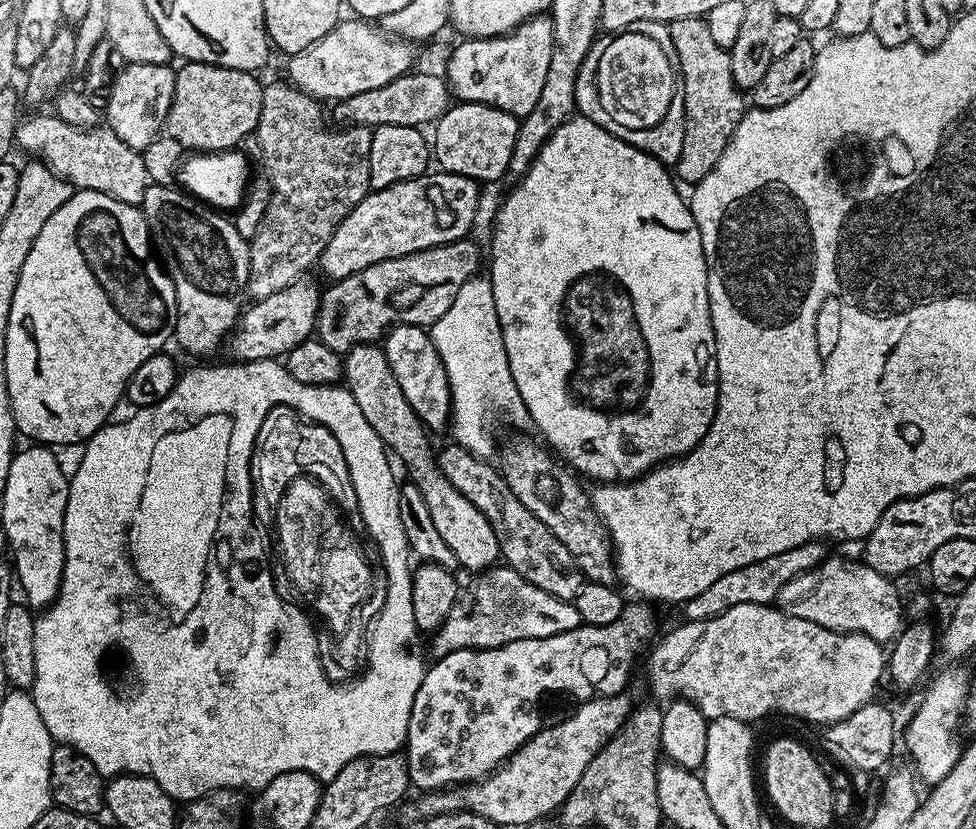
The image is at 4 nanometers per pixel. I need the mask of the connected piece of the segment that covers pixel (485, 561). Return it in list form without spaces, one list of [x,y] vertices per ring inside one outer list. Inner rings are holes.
[[[379,343],[356,344],[348,349],[342,360],[342,380],[350,394],[354,396],[363,417],[370,424],[375,434],[389,453],[394,454],[404,463],[408,471],[407,479],[416,485],[416,489],[426,498],[426,506],[430,510],[430,518],[439,536],[446,541],[446,546],[454,550],[457,565],[471,574],[479,574],[495,565],[501,559],[498,538],[486,522],[486,514],[465,498],[442,474],[437,453],[432,452],[432,444],[428,441],[429,429],[414,414],[414,406],[406,402],[406,394],[402,394],[402,386],[398,386],[398,378],[394,378],[394,370],[390,370],[390,362],[386,362],[386,354]]]

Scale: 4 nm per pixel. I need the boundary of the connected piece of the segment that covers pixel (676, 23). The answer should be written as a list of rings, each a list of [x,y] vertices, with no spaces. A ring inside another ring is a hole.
[[[678,18],[667,25],[666,32],[672,49],[676,51],[675,63],[684,88],[682,154],[676,159],[674,172],[688,186],[694,186],[702,182],[706,174],[714,170],[718,158],[722,158],[734,130],[744,117],[746,96],[734,82],[734,74],[730,74],[728,49],[714,42],[703,18]]]

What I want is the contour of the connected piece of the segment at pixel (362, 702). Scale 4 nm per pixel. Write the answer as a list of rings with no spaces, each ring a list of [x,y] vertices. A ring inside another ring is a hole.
[[[274,359],[274,360],[245,360],[245,361],[243,361],[243,362],[227,362],[227,363],[228,363],[228,364],[216,364],[216,365],[214,365],[214,366],[213,366],[213,368],[192,368],[192,369],[190,369],[190,370],[189,370],[189,372],[188,372],[188,373],[186,373],[186,374],[185,374],[185,376],[184,376],[184,373],[183,373],[183,375],[181,375],[181,376],[180,376],[180,377],[179,377],[179,379],[177,379],[177,381],[176,381],[176,385],[175,385],[175,386],[174,386],[174,390],[173,390],[173,391],[172,391],[172,392],[171,392],[171,394],[170,394],[170,395],[169,395],[169,396],[167,396],[167,397],[166,397],[166,398],[162,398],[162,399],[161,399],[161,400],[159,400],[159,402],[157,402],[157,403],[156,403],[156,404],[151,404],[151,405],[150,405],[150,406],[146,406],[146,407],[145,407],[145,408],[136,408],[136,409],[135,409],[135,411],[133,411],[133,413],[134,413],[134,414],[133,414],[133,416],[132,416],[132,417],[130,417],[130,418],[129,418],[129,420],[120,420],[120,421],[118,421],[118,420],[119,420],[119,419],[117,419],[117,420],[116,420],[116,421],[115,421],[115,422],[109,422],[109,423],[107,423],[107,424],[105,424],[105,425],[104,425],[104,427],[102,427],[102,428],[100,428],[100,429],[98,429],[98,431],[97,431],[97,432],[95,432],[95,433],[94,433],[94,434],[93,434],[93,436],[92,436],[92,437],[90,437],[90,438],[89,438],[89,440],[87,440],[87,442],[86,442],[86,443],[85,443],[85,444],[84,444],[84,445],[83,445],[83,448],[82,448],[82,451],[84,451],[84,453],[82,453],[82,454],[81,454],[81,456],[80,456],[80,465],[78,465],[78,466],[77,466],[77,468],[76,468],[76,473],[75,473],[75,472],[74,472],[74,471],[73,471],[73,472],[72,472],[72,473],[71,473],[71,476],[70,476],[70,483],[69,483],[69,485],[68,485],[68,501],[67,501],[67,502],[66,502],[66,514],[65,514],[65,515],[64,515],[64,573],[63,573],[63,574],[62,574],[62,582],[61,582],[61,583],[60,583],[60,589],[59,589],[59,590],[58,590],[58,594],[57,594],[57,595],[56,595],[56,598],[55,598],[55,600],[53,600],[53,601],[52,601],[52,603],[51,603],[51,604],[49,604],[49,605],[48,605],[48,607],[47,607],[47,608],[45,608],[45,609],[43,609],[43,611],[41,611],[41,612],[40,612],[40,613],[39,613],[39,615],[37,615],[37,616],[36,616],[36,617],[35,617],[35,621],[36,621],[36,625],[35,625],[35,626],[34,626],[34,654],[36,654],[36,653],[38,653],[38,652],[68,652],[68,648],[56,648],[56,644],[72,644],[72,652],[76,652],[76,656],[80,656],[80,660],[96,660],[96,656],[100,656],[100,652],[102,652],[102,651],[103,651],[103,650],[104,650],[104,648],[106,648],[106,647],[107,647],[107,646],[108,646],[108,644],[111,644],[111,643],[113,643],[113,641],[116,641],[116,643],[122,643],[122,644],[123,644],[123,645],[124,645],[124,646],[125,646],[125,647],[129,647],[129,656],[132,656],[132,664],[133,664],[133,665],[135,665],[135,677],[137,677],[137,678],[138,678],[138,682],[139,682],[139,684],[141,684],[141,692],[139,692],[139,693],[138,693],[138,694],[136,694],[136,693],[134,693],[134,694],[133,694],[133,695],[132,695],[132,696],[126,696],[126,697],[124,697],[124,698],[121,698],[121,699],[116,699],[116,700],[112,700],[112,708],[116,708],[116,732],[108,732],[108,728],[104,728],[104,724],[108,724],[108,720],[104,720],[104,716],[92,716],[92,720],[96,720],[96,724],[84,724],[84,720],[80,720],[80,724],[76,724],[76,728],[84,728],[84,740],[72,740],[72,736],[64,736],[64,738],[63,738],[63,739],[62,739],[62,741],[61,741],[61,742],[60,742],[60,743],[62,743],[62,744],[66,744],[66,745],[70,745],[70,746],[71,746],[71,748],[76,748],[76,749],[77,749],[77,750],[79,750],[79,751],[80,751],[80,752],[82,752],[82,753],[84,753],[84,754],[86,754],[86,756],[87,756],[87,757],[88,757],[88,758],[89,758],[89,759],[90,759],[90,762],[93,762],[93,763],[94,763],[94,766],[95,766],[95,769],[96,769],[96,770],[98,770],[98,772],[99,772],[99,774],[100,774],[100,776],[102,776],[102,777],[105,777],[105,778],[111,778],[111,777],[113,777],[113,776],[119,776],[119,775],[121,775],[121,774],[135,774],[135,775],[137,775],[137,776],[148,776],[148,777],[150,777],[150,778],[151,778],[151,780],[153,780],[153,781],[154,781],[154,782],[158,782],[158,786],[162,786],[162,790],[166,790],[166,794],[167,794],[167,795],[168,795],[168,796],[171,796],[171,797],[172,797],[172,799],[173,799],[173,800],[175,800],[175,801],[177,801],[177,802],[191,802],[191,801],[194,801],[194,800],[196,800],[196,799],[197,799],[197,798],[199,798],[199,797],[200,797],[200,796],[205,796],[205,795],[206,795],[206,793],[208,793],[208,792],[213,792],[213,791],[214,791],[214,790],[218,790],[218,789],[219,789],[219,788],[234,788],[234,789],[237,789],[237,790],[245,790],[245,789],[244,789],[244,788],[252,788],[252,789],[251,789],[251,790],[259,790],[259,789],[262,789],[262,788],[265,788],[265,787],[266,787],[266,785],[267,785],[267,784],[268,784],[268,783],[270,783],[270,781],[271,781],[271,780],[273,780],[273,779],[274,779],[274,778],[278,778],[278,774],[286,774],[286,773],[287,773],[287,772],[289,772],[289,771],[290,771],[290,770],[302,770],[302,771],[303,771],[303,772],[309,772],[309,774],[311,774],[311,775],[312,775],[312,776],[314,776],[314,777],[316,777],[316,779],[317,779],[317,780],[319,780],[319,781],[321,781],[321,782],[327,782],[327,781],[329,781],[329,780],[333,780],[333,778],[335,778],[335,776],[336,776],[336,775],[337,775],[337,774],[338,774],[338,770],[342,770],[342,766],[346,766],[346,762],[350,762],[350,761],[351,761],[351,760],[353,760],[353,759],[354,759],[354,758],[358,758],[358,757],[359,757],[359,756],[381,756],[381,755],[382,755],[382,754],[386,754],[386,753],[387,753],[387,752],[400,752],[400,751],[401,751],[401,749],[403,749],[403,748],[404,748],[404,747],[405,747],[405,744],[406,744],[406,741],[407,741],[407,739],[408,739],[408,727],[409,727],[409,726],[410,726],[410,710],[411,710],[411,709],[412,709],[412,707],[413,707],[413,706],[414,706],[414,694],[418,694],[418,686],[422,686],[422,678],[423,678],[423,677],[424,677],[424,673],[425,673],[425,671],[426,671],[426,663],[425,663],[425,664],[424,664],[424,660],[423,660],[423,658],[422,658],[422,657],[420,657],[420,656],[419,656],[419,654],[418,654],[418,653],[416,653],[416,648],[415,648],[415,644],[416,644],[416,637],[418,637],[418,631],[417,631],[417,628],[416,628],[416,624],[415,624],[415,620],[414,620],[414,609],[413,609],[413,599],[412,599],[412,597],[411,597],[411,586],[412,586],[412,575],[413,575],[413,571],[414,571],[414,568],[413,568],[413,565],[412,565],[412,564],[410,564],[410,565],[408,565],[408,560],[409,560],[409,561],[410,561],[410,549],[409,549],[409,546],[408,546],[408,543],[407,543],[407,542],[406,542],[406,530],[402,530],[402,514],[401,514],[401,513],[400,513],[400,492],[392,492],[392,484],[388,484],[388,476],[380,476],[380,468],[372,468],[372,472],[368,472],[368,476],[356,476],[356,468],[349,468],[349,469],[348,469],[348,472],[349,472],[349,476],[350,476],[350,478],[351,478],[351,479],[352,479],[352,482],[353,482],[353,486],[354,486],[354,491],[355,491],[355,493],[356,493],[356,495],[357,495],[357,498],[358,498],[358,506],[359,506],[359,507],[360,507],[360,510],[361,510],[361,514],[362,514],[362,520],[363,520],[363,522],[364,522],[364,525],[365,525],[365,526],[366,526],[366,530],[367,530],[367,531],[368,531],[368,535],[369,535],[369,536],[371,536],[371,537],[373,537],[373,538],[374,538],[374,539],[375,539],[375,541],[376,541],[376,545],[377,545],[377,546],[378,546],[378,550],[379,550],[379,551],[380,551],[380,556],[381,556],[381,558],[382,558],[382,562],[383,562],[383,563],[384,563],[384,569],[385,569],[385,570],[386,570],[386,602],[385,602],[385,603],[384,603],[384,605],[383,605],[383,606],[382,606],[382,610],[381,610],[381,611],[380,611],[380,612],[379,612],[379,614],[378,614],[378,615],[377,615],[377,616],[376,616],[376,619],[375,619],[375,620],[373,620],[373,621],[372,621],[372,623],[371,623],[371,625],[370,625],[370,635],[369,635],[369,636],[368,636],[368,637],[367,637],[367,640],[366,640],[366,645],[367,645],[367,647],[368,647],[368,659],[367,659],[367,663],[366,663],[366,667],[365,667],[365,668],[364,668],[364,669],[363,669],[363,671],[361,671],[361,672],[360,672],[360,673],[359,673],[359,675],[357,675],[357,676],[356,676],[356,677],[355,677],[355,678],[351,678],[351,679],[347,679],[347,680],[345,680],[345,681],[343,681],[343,682],[333,682],[333,681],[331,681],[331,680],[329,680],[329,679],[328,679],[328,676],[327,676],[327,675],[326,675],[326,674],[325,674],[325,673],[324,673],[324,667],[323,667],[323,665],[322,665],[322,664],[321,664],[321,662],[320,662],[320,654],[319,654],[319,650],[318,650],[318,648],[317,648],[317,637],[316,637],[316,636],[315,636],[315,635],[314,635],[314,632],[313,632],[313,629],[312,629],[312,628],[310,628],[310,629],[308,629],[308,628],[296,628],[296,616],[295,616],[295,614],[294,614],[294,613],[292,613],[292,612],[287,612],[287,610],[286,610],[286,609],[284,609],[284,603],[285,603],[285,601],[284,601],[284,600],[283,600],[283,599],[282,599],[282,597],[281,597],[281,596],[280,596],[280,595],[279,595],[279,593],[277,593],[277,592],[276,592],[276,581],[275,581],[275,579],[274,579],[274,572],[271,572],[271,570],[270,570],[270,569],[268,569],[268,552],[267,552],[267,550],[266,550],[266,549],[264,549],[264,540],[263,540],[263,538],[262,538],[262,537],[260,537],[260,532],[259,532],[259,530],[258,530],[258,529],[256,529],[256,524],[255,524],[255,523],[257,523],[257,521],[256,521],[256,520],[255,520],[255,519],[254,519],[254,515],[253,515],[253,491],[252,491],[252,481],[253,481],[253,477],[252,477],[252,472],[251,472],[251,460],[252,460],[252,453],[251,453],[251,452],[252,452],[252,450],[253,450],[253,445],[254,445],[254,444],[255,444],[255,443],[256,443],[256,442],[257,442],[257,440],[258,440],[258,438],[259,438],[259,428],[260,428],[260,427],[262,427],[262,426],[264,426],[264,419],[265,419],[265,418],[266,418],[266,416],[267,416],[267,412],[268,412],[268,411],[269,411],[269,410],[271,410],[271,408],[272,408],[272,407],[278,407],[278,406],[280,406],[280,405],[284,405],[284,406],[286,406],[286,407],[292,407],[292,408],[293,408],[293,409],[294,409],[294,411],[296,411],[296,412],[298,412],[298,413],[300,413],[300,415],[301,415],[301,416],[302,416],[302,417],[303,417],[303,418],[304,418],[304,419],[305,419],[305,420],[308,420],[308,421],[312,421],[312,422],[314,422],[314,423],[320,423],[320,424],[321,424],[321,423],[322,423],[322,421],[323,421],[323,420],[324,420],[324,384],[307,384],[307,383],[306,383],[306,382],[298,382],[298,378],[293,378],[293,379],[292,379],[292,380],[288,380],[288,370],[287,370],[287,367],[285,367],[285,365],[284,365],[284,364],[283,364],[283,363],[281,363],[281,361],[280,361],[280,360],[279,360],[279,359]],[[124,590],[137,590],[137,591],[140,591],[140,595],[142,595],[142,596],[144,596],[144,600],[145,600],[145,601],[147,601],[147,602],[148,602],[148,603],[149,603],[149,609],[148,609],[148,613],[147,613],[147,614],[135,614],[135,615],[131,615],[131,614],[130,614],[130,615],[129,615],[129,616],[126,616],[126,615],[123,615],[123,616],[122,616],[122,617],[120,617],[120,610],[119,610],[119,603],[121,603],[121,601],[122,601],[122,599],[123,599],[123,598],[122,598],[122,593],[123,593],[123,591],[124,591]]]

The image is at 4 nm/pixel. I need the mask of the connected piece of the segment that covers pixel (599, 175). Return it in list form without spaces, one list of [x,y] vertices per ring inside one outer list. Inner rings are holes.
[[[576,114],[569,118],[565,124],[558,126],[558,130],[554,130],[551,138],[540,147],[540,152],[528,168],[528,173],[519,177],[517,184],[520,185],[505,198],[504,205],[501,206],[500,213],[496,216],[496,225],[492,228],[492,273],[490,273],[490,279],[492,289],[494,290],[494,306],[500,319],[506,354],[510,362],[510,374],[518,386],[518,394],[522,394],[522,402],[528,411],[529,421],[534,425],[534,428],[536,424],[537,430],[541,432],[539,435],[543,437],[547,445],[555,452],[555,455],[569,469],[575,470],[581,477],[589,476],[592,482],[614,484],[635,480],[643,476],[650,469],[673,458],[683,458],[691,448],[698,446],[698,442],[704,437],[706,430],[710,430],[712,419],[716,413],[716,399],[718,398],[718,386],[716,385],[716,339],[714,338],[714,326],[710,318],[708,267],[706,266],[706,258],[704,257],[702,234],[698,234],[698,226],[694,222],[694,214],[692,213],[689,201],[685,197],[684,200],[680,197],[680,192],[676,189],[675,183],[677,184],[677,181],[674,179],[673,173],[653,156],[646,154],[642,150],[638,150],[634,146],[630,146],[626,142],[622,142],[614,134],[607,132],[602,126],[598,126],[592,120],[587,120],[586,117]]]

